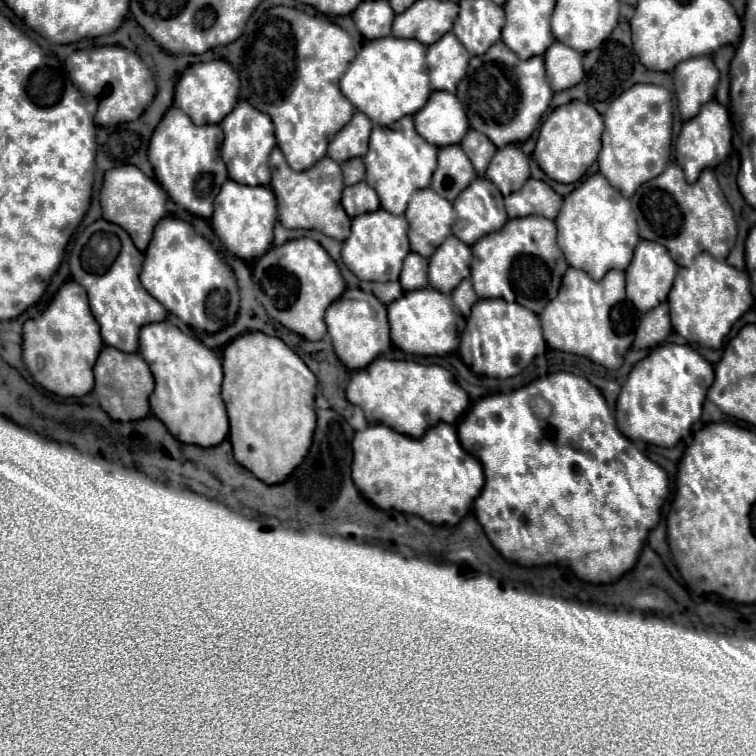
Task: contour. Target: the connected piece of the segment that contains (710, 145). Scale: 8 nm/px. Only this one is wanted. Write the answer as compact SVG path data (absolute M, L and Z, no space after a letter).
M717 100L707 102L699 116L687 120L681 128L681 134L675 142L675 162L683 168L685 172L685 180L689 184L693 184L701 170L705 168L715 168L717 164L725 162L725 158L731 152L731 138L733 138L733 130L731 130L731 120L729 120L729 112L725 106L721 106Z

